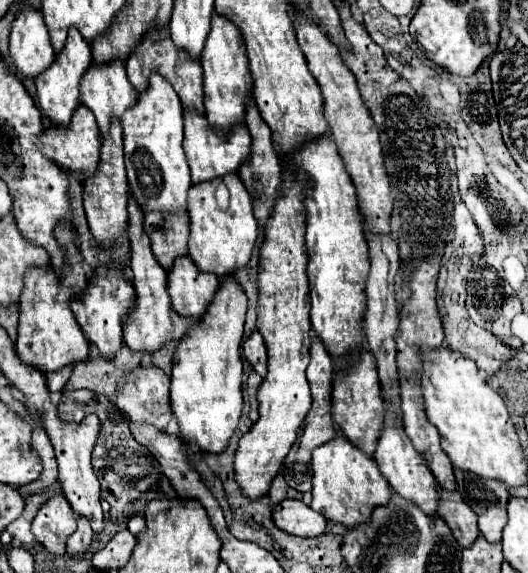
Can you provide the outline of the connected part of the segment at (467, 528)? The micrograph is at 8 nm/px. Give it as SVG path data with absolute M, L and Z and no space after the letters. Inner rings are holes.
M439 487L439 501L437 501L437 515L445 519L449 529L453 531L457 543L461 547L469 547L477 535L477 517L471 507L465 505L457 491L445 491Z

